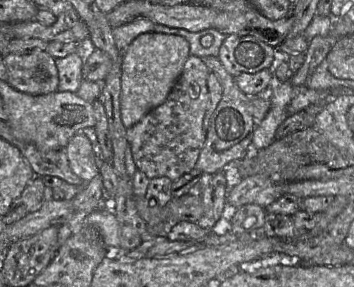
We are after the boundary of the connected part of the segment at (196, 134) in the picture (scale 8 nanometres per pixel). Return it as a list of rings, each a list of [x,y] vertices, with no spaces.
[[[190,55],[165,102],[126,129],[136,167],[150,180],[167,177],[175,181],[195,168],[206,141],[203,119],[209,100],[209,72],[201,58]]]

